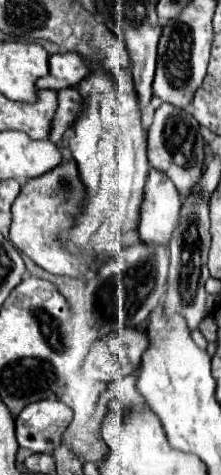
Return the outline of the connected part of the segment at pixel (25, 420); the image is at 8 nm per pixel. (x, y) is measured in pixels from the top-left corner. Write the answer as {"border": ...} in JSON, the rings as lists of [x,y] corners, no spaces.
{"border":[[[40,400],[28,404],[16,420],[16,438],[20,448],[40,454],[52,454],[62,434],[72,422],[74,412],[58,400]]]}

